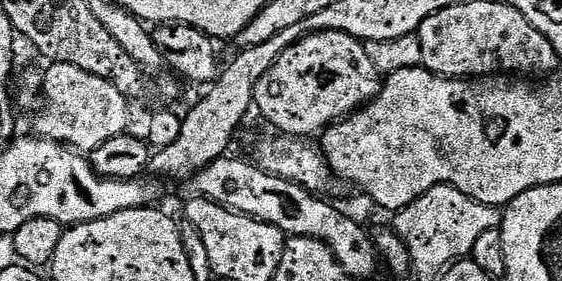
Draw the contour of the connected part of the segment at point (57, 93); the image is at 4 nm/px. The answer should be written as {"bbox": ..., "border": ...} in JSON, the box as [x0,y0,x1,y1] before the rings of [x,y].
{"bbox":[33,63,131,155],"border":[[[72,63],[51,64],[49,68],[42,73],[41,100],[44,104],[37,110],[33,129],[37,136],[89,155],[100,143],[108,143],[108,139],[116,139],[116,135],[127,132],[131,102],[120,95],[108,79],[80,71],[80,67],[72,67]]]}

